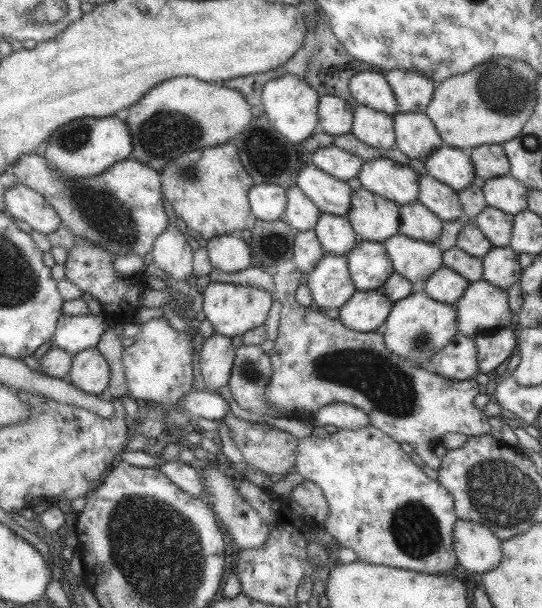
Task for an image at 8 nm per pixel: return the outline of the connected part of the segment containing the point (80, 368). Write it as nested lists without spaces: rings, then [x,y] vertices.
[[[88,348],[74,354],[70,370],[65,378],[77,389],[96,396],[105,395],[110,371],[106,359],[96,348]]]

